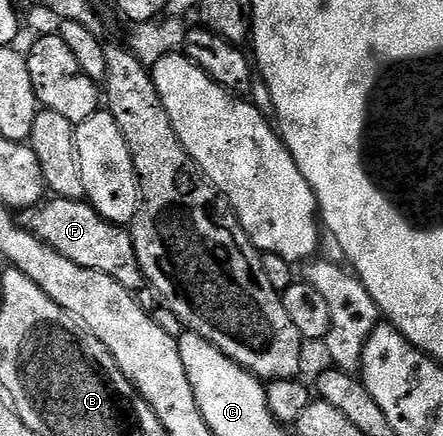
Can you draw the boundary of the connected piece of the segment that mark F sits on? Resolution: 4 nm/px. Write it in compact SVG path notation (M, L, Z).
M49 199L31 210L21 211L18 223L34 239L53 248L62 258L70 258L74 266L98 270L114 278L114 282L118 282L130 293L140 294L140 291L145 291L146 281L138 266L131 231L119 224L108 223L83 199Z

